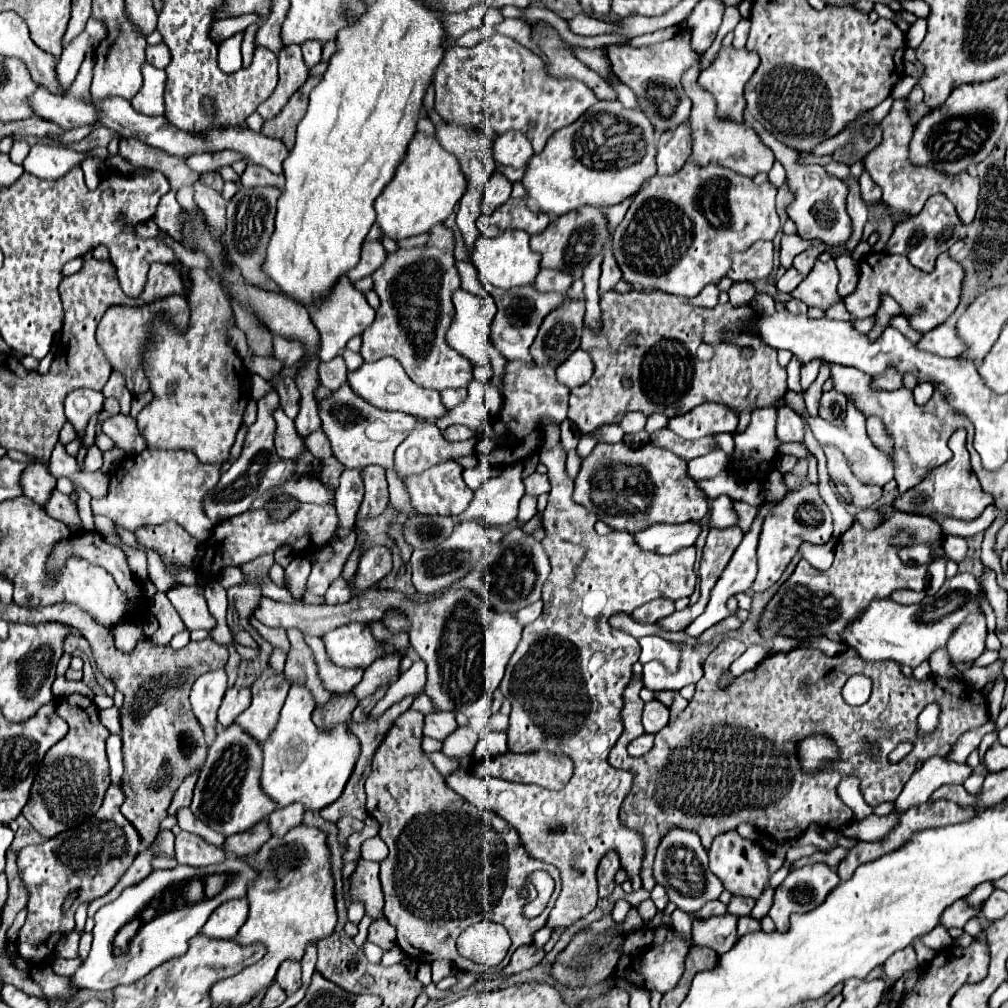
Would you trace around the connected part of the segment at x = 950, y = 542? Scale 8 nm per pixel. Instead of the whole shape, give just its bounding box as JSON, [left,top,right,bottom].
[942,536,966,562]

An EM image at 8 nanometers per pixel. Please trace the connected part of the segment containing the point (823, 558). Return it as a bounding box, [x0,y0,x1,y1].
[800,538,838,570]

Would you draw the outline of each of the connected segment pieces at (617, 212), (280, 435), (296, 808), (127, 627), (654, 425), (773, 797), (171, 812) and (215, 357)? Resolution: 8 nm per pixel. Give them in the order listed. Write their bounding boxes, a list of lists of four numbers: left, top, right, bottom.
[[604,198,632,248],[274,410,304,460],[270,802,304,836],[112,620,142,652],[646,414,668,434],[608,638,990,892],[168,772,198,816],[136,268,250,464]]

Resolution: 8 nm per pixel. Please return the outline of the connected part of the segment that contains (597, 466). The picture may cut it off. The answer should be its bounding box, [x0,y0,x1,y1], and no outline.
[574,442,708,534]

